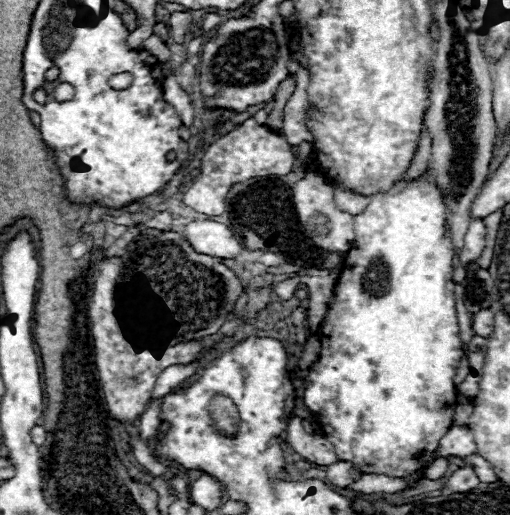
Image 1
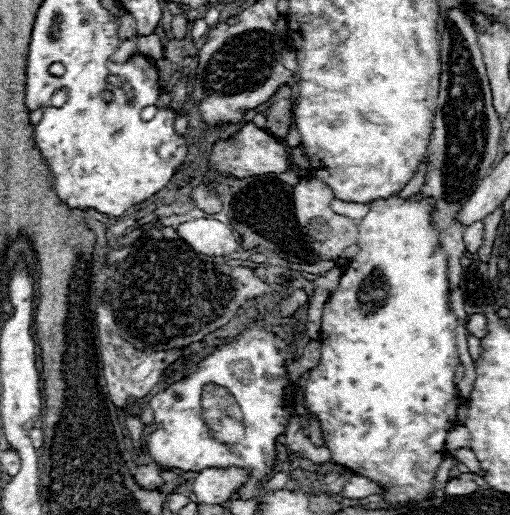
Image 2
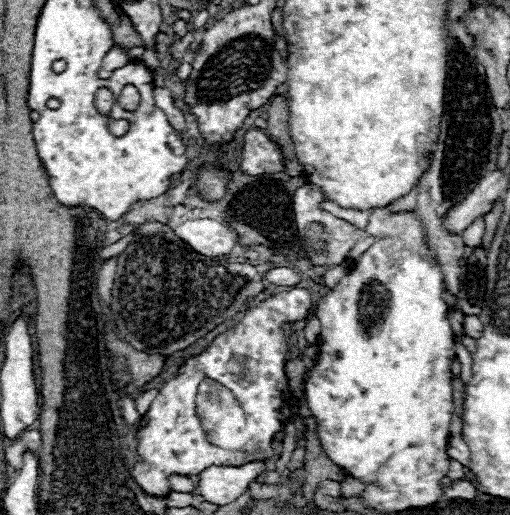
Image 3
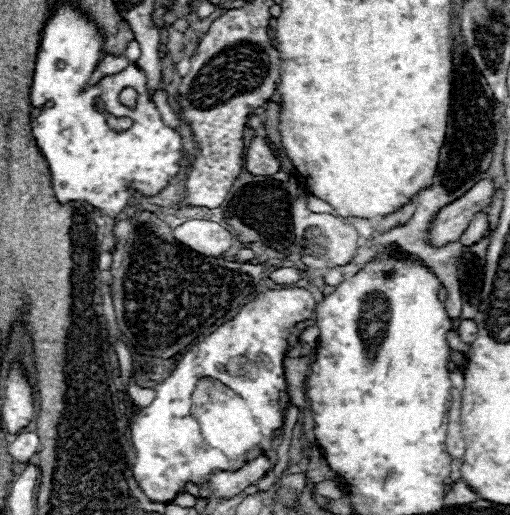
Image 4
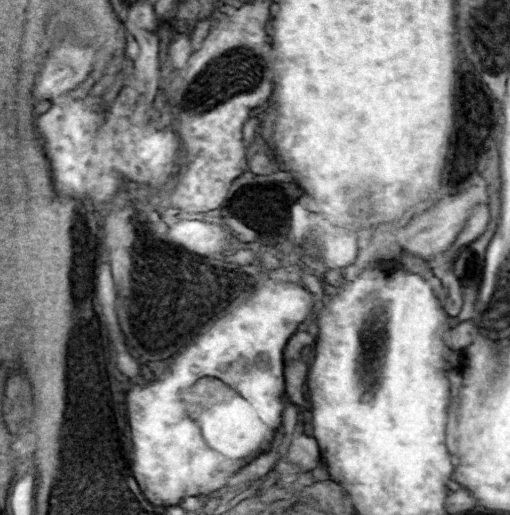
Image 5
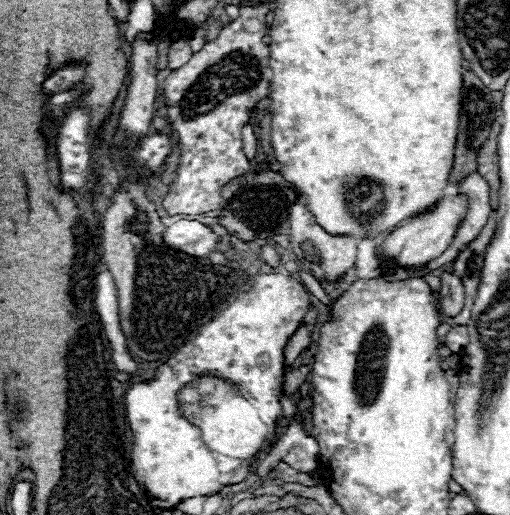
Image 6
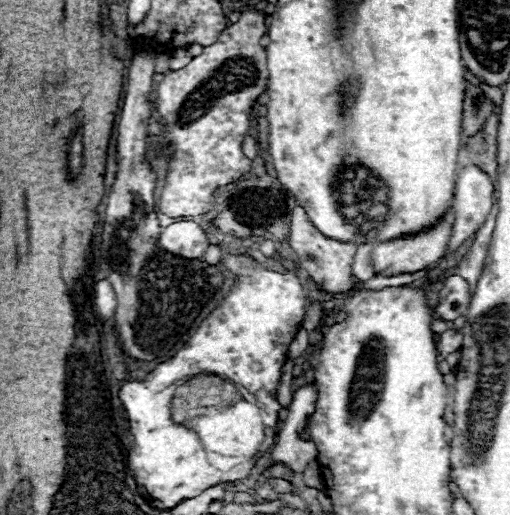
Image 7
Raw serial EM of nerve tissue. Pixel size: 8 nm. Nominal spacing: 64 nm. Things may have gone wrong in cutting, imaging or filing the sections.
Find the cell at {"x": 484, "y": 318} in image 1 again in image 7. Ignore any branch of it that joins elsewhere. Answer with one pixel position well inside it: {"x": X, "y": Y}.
{"x": 451, "y": 341}

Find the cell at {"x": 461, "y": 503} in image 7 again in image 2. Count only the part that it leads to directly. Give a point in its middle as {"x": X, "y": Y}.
{"x": 464, "y": 485}

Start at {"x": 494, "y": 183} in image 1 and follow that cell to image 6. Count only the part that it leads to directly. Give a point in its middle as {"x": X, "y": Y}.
{"x": 424, "y": 238}

